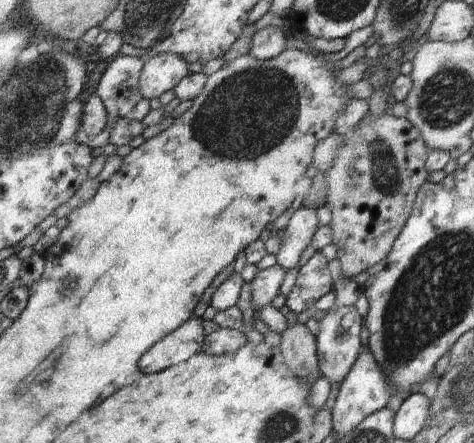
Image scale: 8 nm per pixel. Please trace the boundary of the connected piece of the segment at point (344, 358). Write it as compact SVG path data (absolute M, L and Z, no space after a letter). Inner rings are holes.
M339 303L337 306L333 304L325 311L325 316L317 322L319 332L314 336L316 343L315 357L320 376L325 377L329 384L341 382L351 368L351 364L355 362L361 347L359 333L362 324L363 320L352 303Z

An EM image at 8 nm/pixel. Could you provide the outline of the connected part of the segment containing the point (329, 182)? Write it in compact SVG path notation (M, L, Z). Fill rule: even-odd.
M368 112L353 127L349 136L335 150L334 158L324 174L325 207L331 213L328 226L332 231L331 243L337 248L336 259L341 265L342 275L350 283L352 276L378 264L388 253L410 216L419 186L428 180L424 168L425 144L419 132L405 119L382 114L370 118Z

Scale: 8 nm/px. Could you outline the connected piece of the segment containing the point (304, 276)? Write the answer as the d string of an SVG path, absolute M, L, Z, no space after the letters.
M316 252L297 270L294 286L285 297L285 305L289 311L300 313L314 306L317 299L332 290L327 261Z

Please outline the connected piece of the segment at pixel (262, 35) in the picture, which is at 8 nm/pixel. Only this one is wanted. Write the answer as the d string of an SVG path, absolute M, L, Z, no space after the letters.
M268 26L255 31L247 54L265 61L276 58L286 49L286 37L282 28Z

